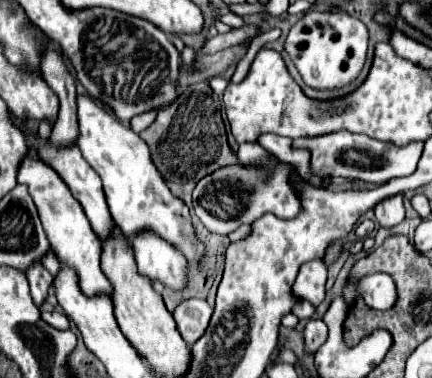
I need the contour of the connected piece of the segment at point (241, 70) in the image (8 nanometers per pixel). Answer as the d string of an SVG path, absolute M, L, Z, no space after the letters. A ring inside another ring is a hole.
M252 44L250 46L250 50L246 52L246 56L238 62L238 66L236 66L236 72L234 72L234 76L232 76L232 82L242 82L244 78L246 78L246 74L248 74L248 68L250 68L250 64L252 64L252 58L256 56L256 52L260 50L262 46L256 46L256 44Z

